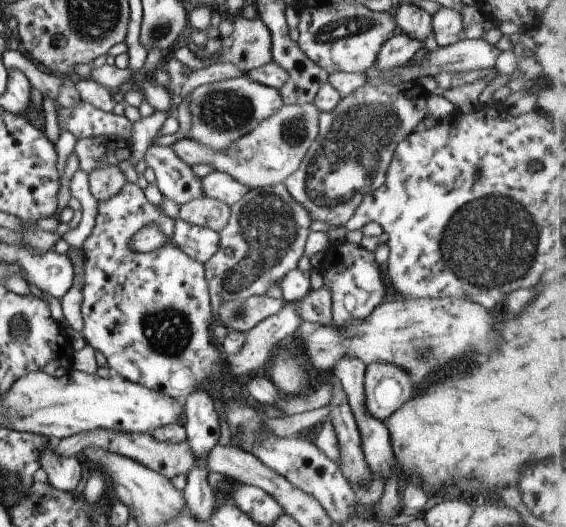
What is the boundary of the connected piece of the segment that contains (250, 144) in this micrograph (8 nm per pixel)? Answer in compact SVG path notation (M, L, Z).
M313 103L282 105L270 118L231 142L225 149L211 149L188 138L176 142L172 148L181 161L189 166L206 164L249 189L266 189L284 183L299 169L311 144L318 139L318 115L319 111Z

